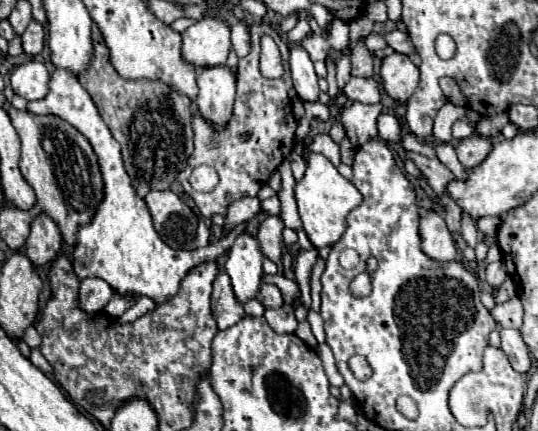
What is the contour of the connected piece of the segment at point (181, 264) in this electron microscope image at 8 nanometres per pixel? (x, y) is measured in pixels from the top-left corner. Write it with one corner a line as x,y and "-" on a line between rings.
57,68
51,78
51,90
43,100
35,100
29,104
29,112
33,114
55,114
75,126
93,146
93,152
97,154
101,176
103,176
103,200
97,206
95,216
87,226
79,226
77,230
77,246
73,250
73,268
75,274
83,280
89,276
99,276
105,282
111,282
119,294
125,294
127,290
149,296
155,300
155,304
163,304
167,298
175,296
179,290
179,282
183,276
199,266
203,260
215,260
225,250
233,245
237,234
243,232
247,222
233,228
229,236
223,236
219,244
209,244
205,248
197,250
173,250
169,248
159,234
153,228
149,208
143,198
137,196
137,190
133,188
133,180
123,168
121,148
119,142
111,136
107,124
99,116
89,92
79,84
77,76
69,70

